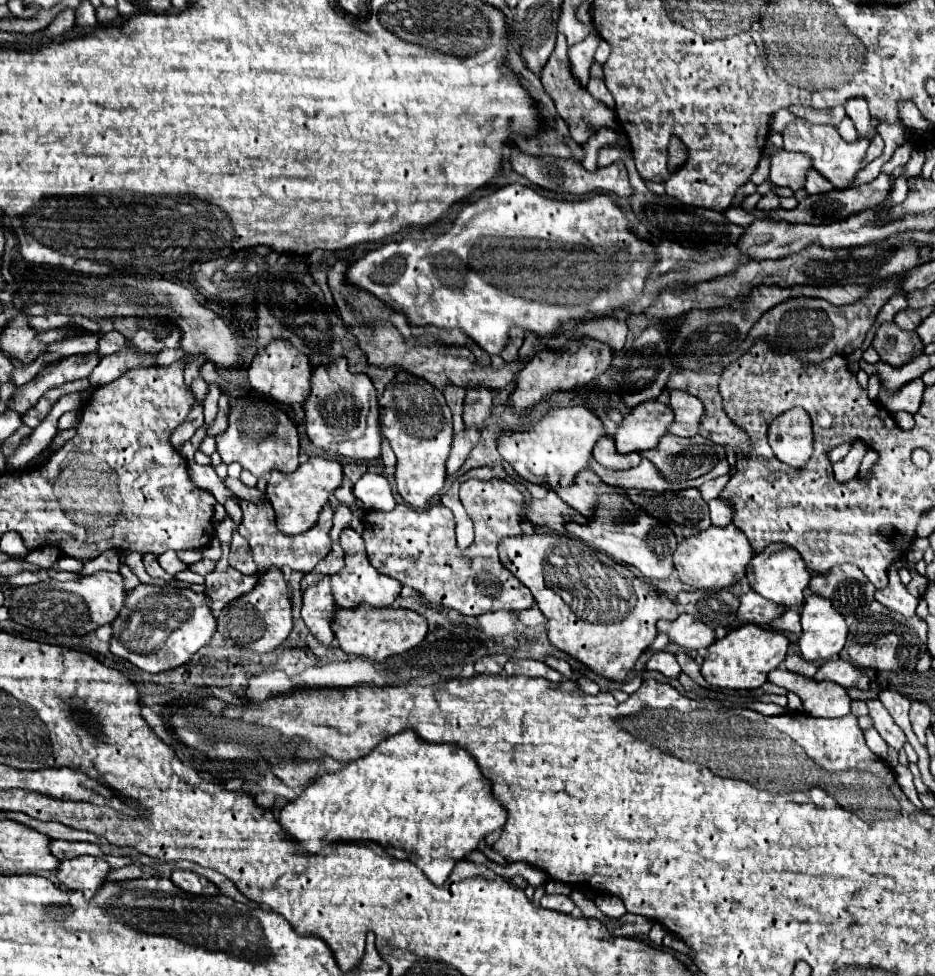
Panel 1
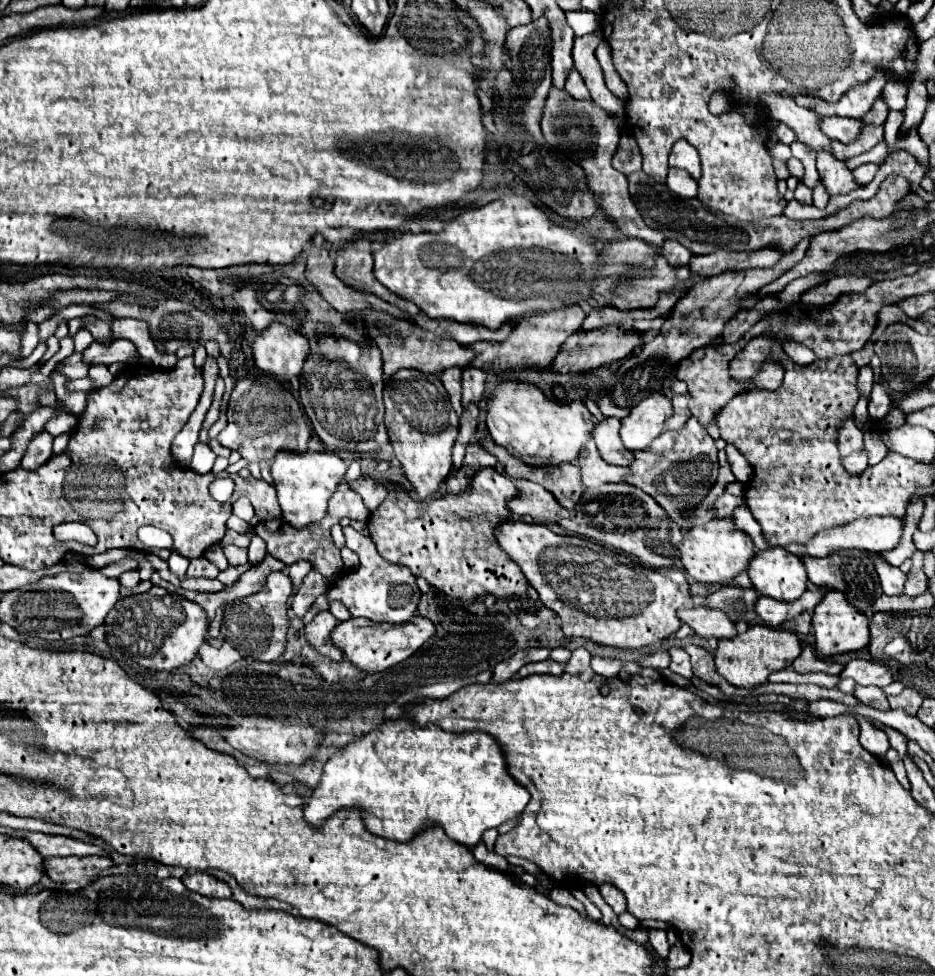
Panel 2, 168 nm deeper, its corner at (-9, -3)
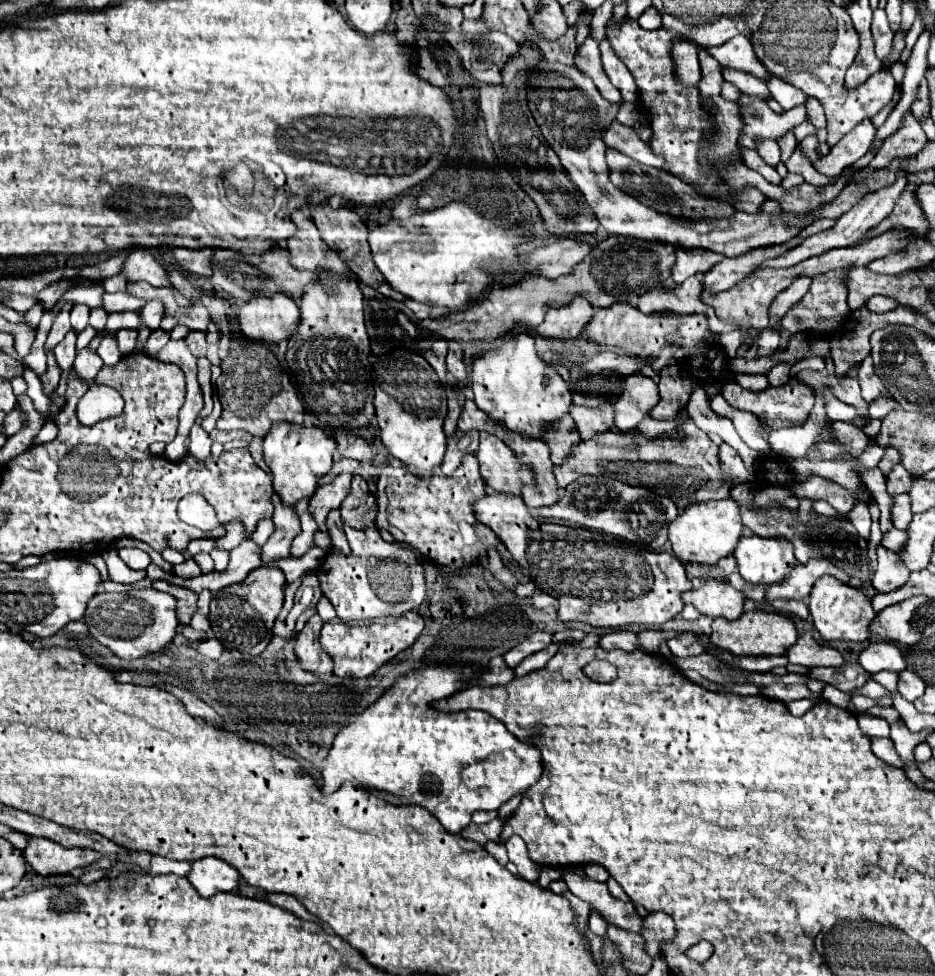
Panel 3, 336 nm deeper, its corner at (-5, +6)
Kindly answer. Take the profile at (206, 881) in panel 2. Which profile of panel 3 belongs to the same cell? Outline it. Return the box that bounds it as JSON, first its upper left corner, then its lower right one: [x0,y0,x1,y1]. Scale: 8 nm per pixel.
[189,857,239,897]

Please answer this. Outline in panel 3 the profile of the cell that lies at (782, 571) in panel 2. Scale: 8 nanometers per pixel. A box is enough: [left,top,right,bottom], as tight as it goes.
[733,537,795,585]

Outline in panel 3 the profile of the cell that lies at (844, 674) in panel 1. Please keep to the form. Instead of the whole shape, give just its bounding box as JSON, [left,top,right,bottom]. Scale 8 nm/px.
[859,641,907,673]

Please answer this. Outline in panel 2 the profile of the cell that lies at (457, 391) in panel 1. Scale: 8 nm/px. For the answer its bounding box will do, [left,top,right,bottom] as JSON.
[441,368,463,416]

